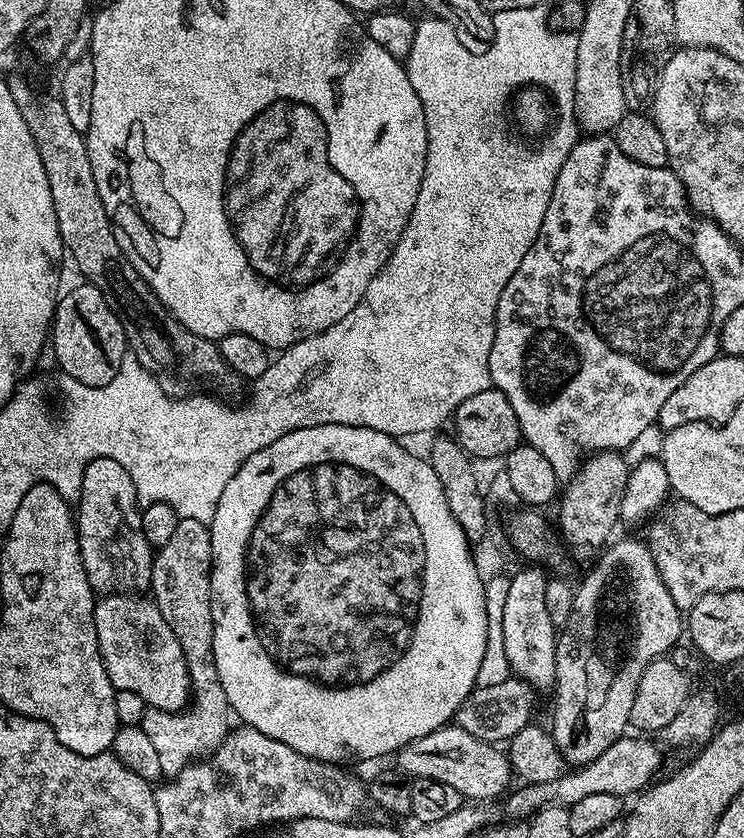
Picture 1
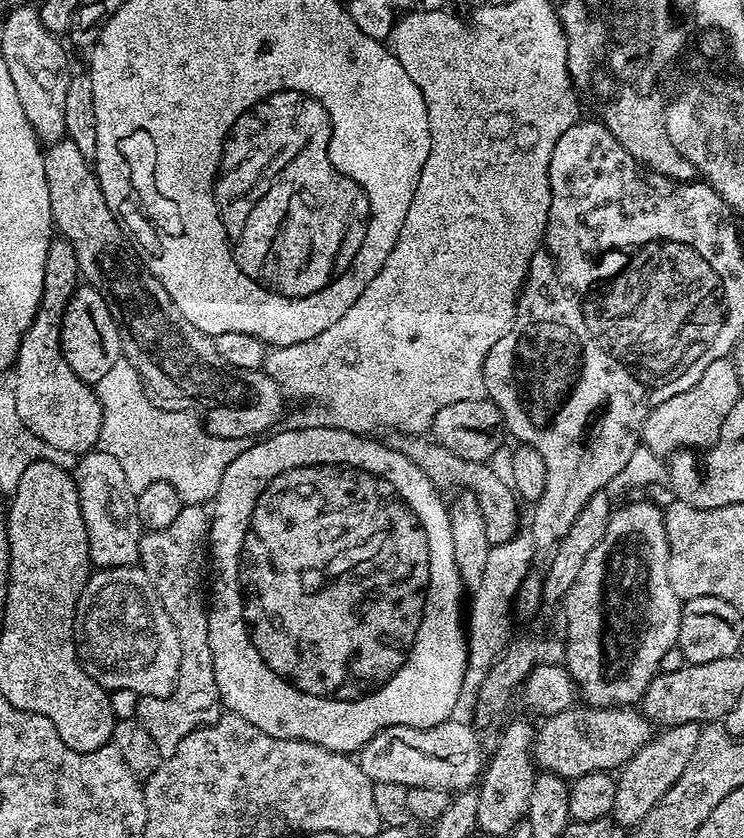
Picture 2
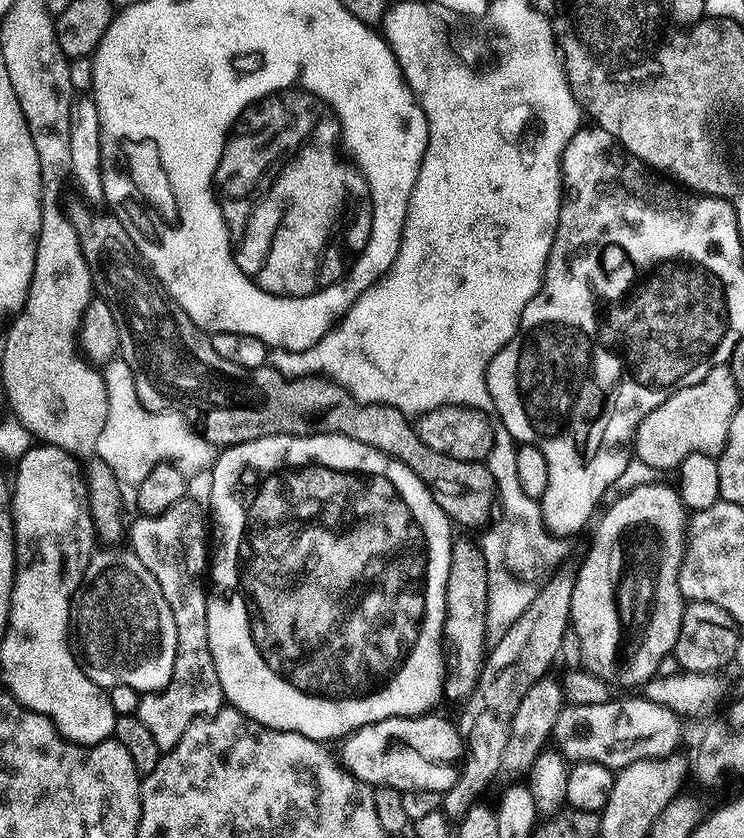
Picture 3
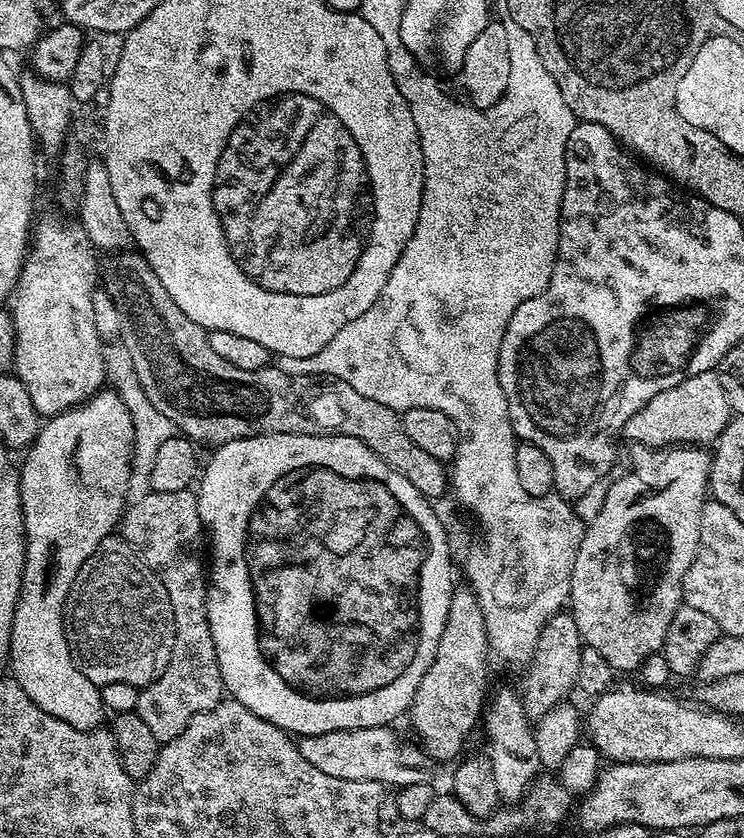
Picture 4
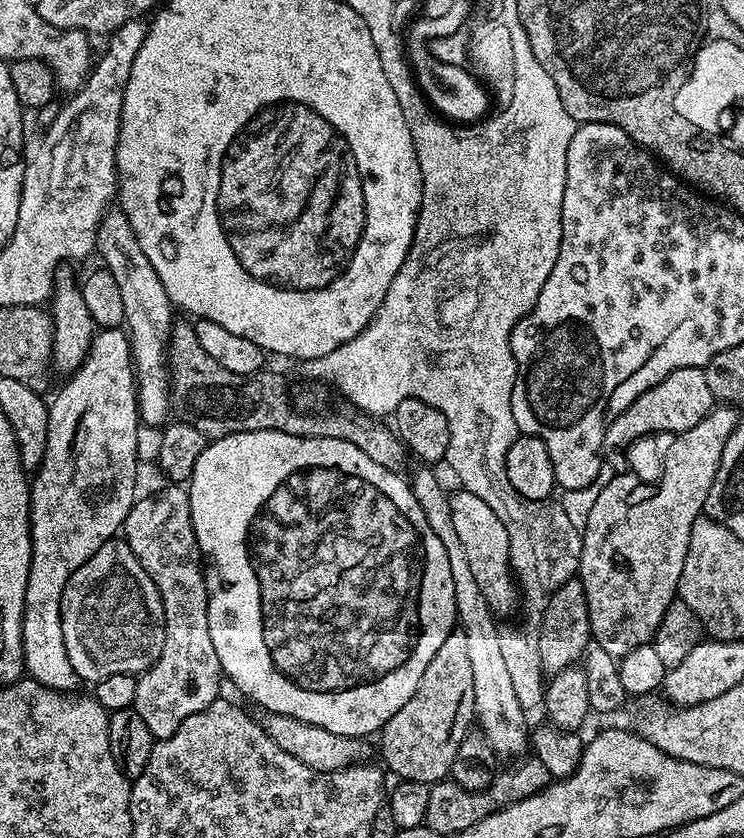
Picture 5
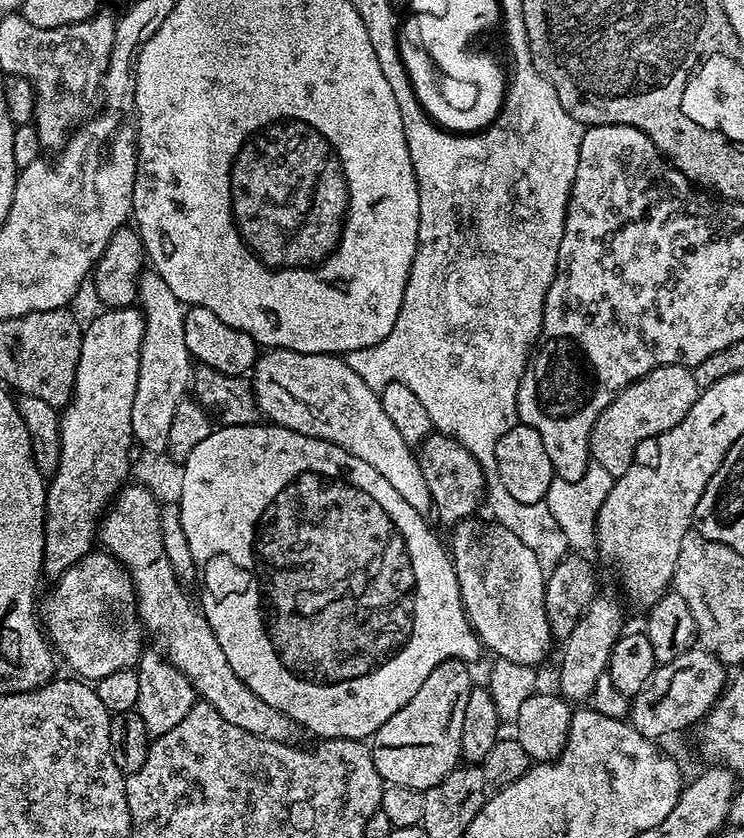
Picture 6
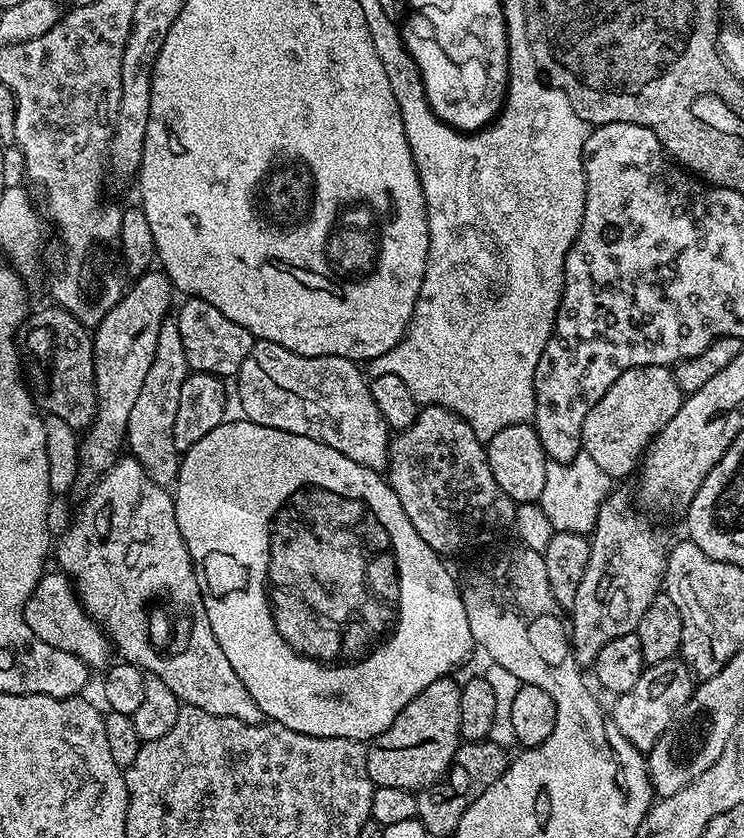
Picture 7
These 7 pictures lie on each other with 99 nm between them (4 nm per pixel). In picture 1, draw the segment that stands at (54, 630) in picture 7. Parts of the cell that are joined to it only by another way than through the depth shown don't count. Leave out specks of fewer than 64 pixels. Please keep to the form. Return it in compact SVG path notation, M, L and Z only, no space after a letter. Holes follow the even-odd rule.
M108 594L96 600L92 617L96 634L100 638L100 657L104 660L104 669L113 688L134 690L134 694L140 695L149 709L158 712L183 713L189 707L187 704L190 704L194 692L193 673L188 670L188 660L180 640L174 638L174 630L166 626L166 618L162 618L151 599L138 594Z

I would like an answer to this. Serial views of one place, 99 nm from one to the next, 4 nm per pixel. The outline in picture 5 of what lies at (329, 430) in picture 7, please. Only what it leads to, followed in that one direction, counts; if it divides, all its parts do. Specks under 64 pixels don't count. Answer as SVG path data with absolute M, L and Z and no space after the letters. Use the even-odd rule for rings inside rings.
M420 466L413 476L410 476L412 493L418 498L418 506L422 506L422 514L426 514L426 522L430 522L430 530L434 530L446 549L446 558L450 562L450 578L453 579L454 598L457 621L460 630L466 634L469 648L469 659L473 663L475 721L497 757L523 755L530 746L530 727L528 728L528 712L515 696L515 687L508 674L507 664L503 660L502 649L499 648L500 626L494 613L489 610L482 590L471 573L463 551L462 542L455 533L454 520L448 501L449 493L444 492L440 480L433 469ZM525 750L525 752L523 752Z

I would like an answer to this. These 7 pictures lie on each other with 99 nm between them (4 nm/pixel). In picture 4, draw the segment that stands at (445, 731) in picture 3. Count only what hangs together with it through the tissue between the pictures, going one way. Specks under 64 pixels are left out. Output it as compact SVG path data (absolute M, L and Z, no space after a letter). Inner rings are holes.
M392 726L347 728L317 736L302 736L299 737L298 747L302 758L306 758L310 766L322 770L322 774L330 774L330 778L373 780L385 786L399 786L428 780L430 776L428 771L434 767L428 753L419 743L411 739L403 740L394 729L395 727Z

